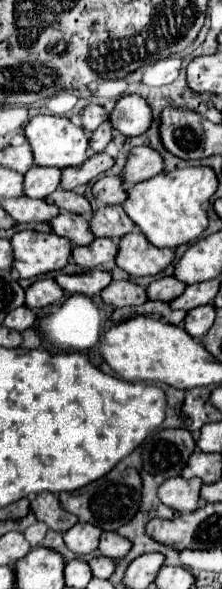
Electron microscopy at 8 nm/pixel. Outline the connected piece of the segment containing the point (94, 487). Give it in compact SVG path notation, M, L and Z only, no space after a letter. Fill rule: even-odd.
M112 469L108 475L104 475L102 479L76 489L74 493L60 493L60 505L78 517L80 523L90 523L100 527L102 531L116 531L118 527L122 527L124 523L128 523L134 513L140 507L140 489L142 489L142 481L136 469Z

